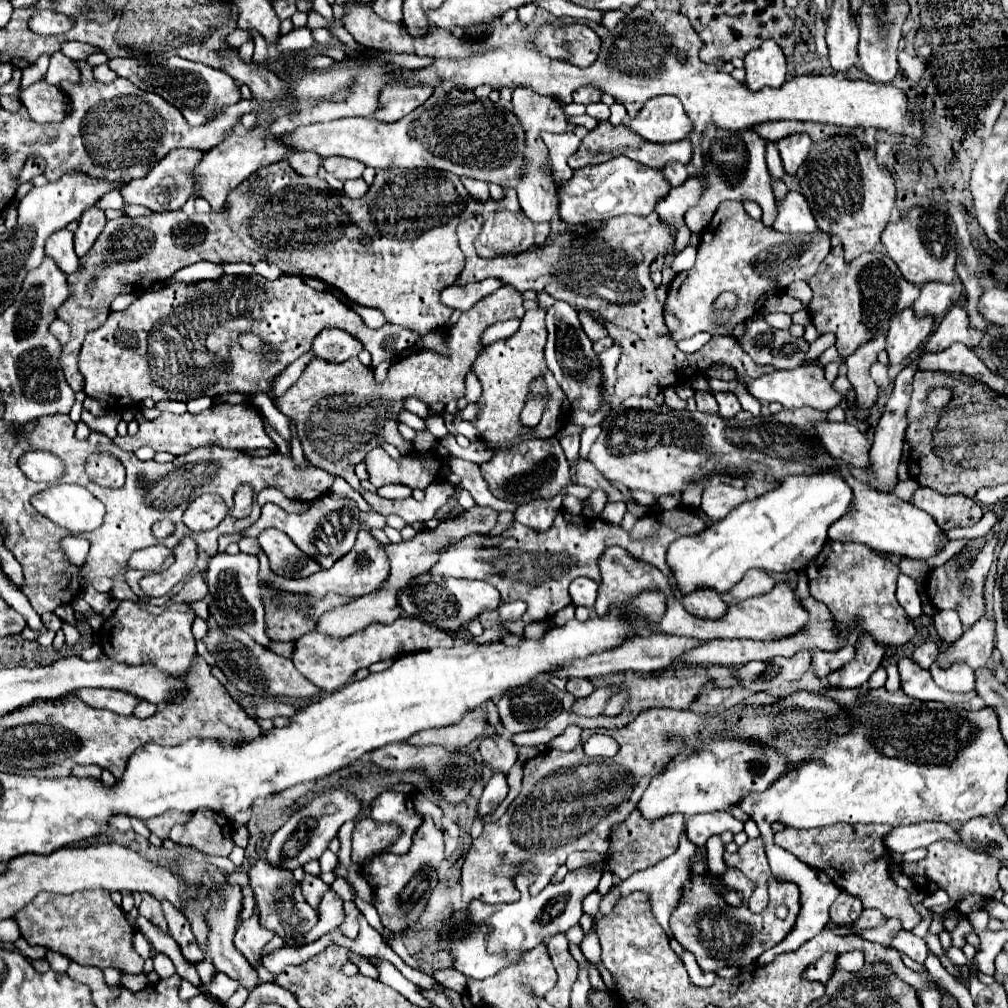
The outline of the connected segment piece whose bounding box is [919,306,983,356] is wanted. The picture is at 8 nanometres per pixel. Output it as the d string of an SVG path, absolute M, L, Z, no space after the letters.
M953 306L945 318L941 320L941 324L937 326L937 330L929 336L929 340L925 342L923 350L919 356L927 354L927 352L941 352L945 348L949 348L955 342L961 342L969 348L975 348L983 338L981 330L971 330L969 322L967 322L967 312L961 306Z

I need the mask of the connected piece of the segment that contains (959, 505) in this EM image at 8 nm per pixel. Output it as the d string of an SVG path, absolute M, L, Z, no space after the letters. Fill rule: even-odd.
M919 488L913 494L913 504L931 514L935 522L943 526L943 530L957 526L973 526L983 516L983 510L975 500L963 494L943 496L931 488Z

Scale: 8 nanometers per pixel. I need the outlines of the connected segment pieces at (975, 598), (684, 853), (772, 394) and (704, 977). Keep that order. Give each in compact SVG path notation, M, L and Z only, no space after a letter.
M997 538L987 540L981 550L971 554L969 558L965 556L955 556L947 560L943 566L933 568L927 578L925 578L925 590L931 598L931 604L939 610L951 608L959 612L959 618L965 628L973 626L983 614L985 614L985 598L983 598L983 588L985 588L985 578L989 574L991 562L993 562L993 548L997 544Z
M683 834L683 836L681 836L681 842L679 842L679 848L677 848L675 854L671 854L669 858L661 860L661 862L655 864L655 866L649 866L647 870L635 872L631 878L619 880L619 884L615 882L613 888L603 896L603 900L601 900L601 904L599 904L599 912L593 916L593 928L595 928L595 924L597 924L599 918L603 918L605 914L611 912L611 908L613 908L615 902L617 902L617 898L623 898L623 896L631 894L631 892L635 892L635 890L641 890L641 892L645 892L645 894L649 896L651 908L653 908L653 914L655 914L657 922L659 922L659 924L663 926L663 930L669 934L669 918L671 918L673 910L679 906L679 900L681 900L681 896L683 896L683 888L685 888L687 882L691 880L691 874L689 874L689 872L691 872L691 868L689 868L689 858L691 858L693 854L695 854L695 844L691 844L691 842L687 840L687 836Z
M799 366L793 370L775 370L771 374L765 374L757 380L753 380L751 384L747 384L747 390L751 396L755 396L759 402L779 402L783 404L783 408L787 410L795 410L795 408L803 408L803 406L811 406L815 410L831 410L841 402L841 394L833 388L833 384L827 382L825 378L825 370L823 366Z
M685 952L683 964L685 964L685 970L687 970L687 974L689 974L693 986L699 986L699 988L709 988L709 986L713 986L715 974L713 974L713 972L709 972L709 974L703 972L703 970L697 966L695 958L691 956L691 952Z

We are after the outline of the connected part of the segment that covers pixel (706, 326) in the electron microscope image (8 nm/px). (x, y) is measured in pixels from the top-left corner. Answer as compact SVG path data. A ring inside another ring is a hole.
M721 202L711 224L701 232L697 264L687 272L677 274L669 286L667 308L681 318L681 328L671 338L679 342L699 332L709 332L711 336L731 336L737 324L749 320L761 310L765 298L777 294L777 290L785 292L785 288L795 280L809 282L829 250L831 242L823 232L807 236L781 234L763 226L763 222L753 220L743 210L741 202ZM721 292L735 292L739 296L739 306L735 314L727 318L727 326L723 326L723 330L715 328L711 310L713 300Z

